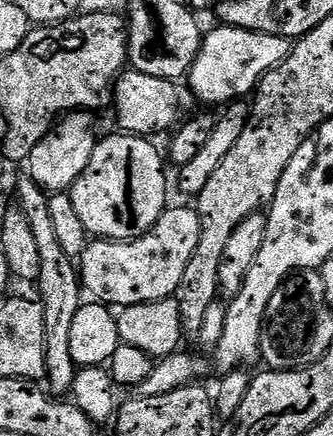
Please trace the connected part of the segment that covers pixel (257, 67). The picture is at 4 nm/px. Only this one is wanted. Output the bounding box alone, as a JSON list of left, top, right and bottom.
[188,25,291,103]

